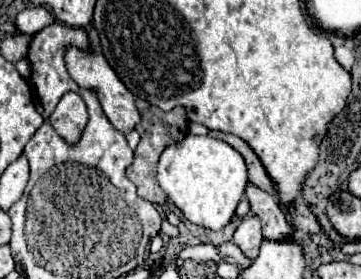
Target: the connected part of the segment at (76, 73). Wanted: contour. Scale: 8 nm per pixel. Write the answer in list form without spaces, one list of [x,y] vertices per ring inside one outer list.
[[[69,47],[67,49],[67,55],[65,55],[65,61],[67,61],[67,69],[69,69],[69,75],[81,85],[81,87],[87,87],[87,89],[93,89],[101,101],[101,107],[107,115],[107,119],[113,123],[115,129],[123,131],[123,133],[129,133],[133,131],[133,127],[139,123],[139,111],[135,107],[135,97],[133,93],[119,81],[119,77],[115,75],[115,71],[109,67],[109,63],[105,61],[103,55],[97,55],[93,51],[81,51],[77,47]]]

